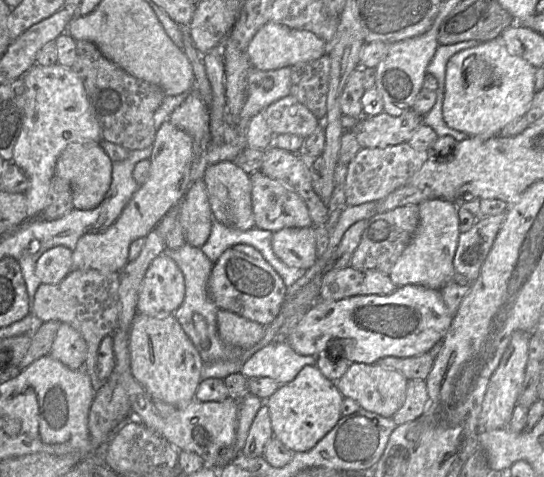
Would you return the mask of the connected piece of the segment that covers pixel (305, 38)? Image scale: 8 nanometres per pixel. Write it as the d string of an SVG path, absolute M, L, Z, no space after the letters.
M268 21L250 41L247 56L253 67L267 71L316 60L327 53L328 48L328 43L310 31L293 29Z

